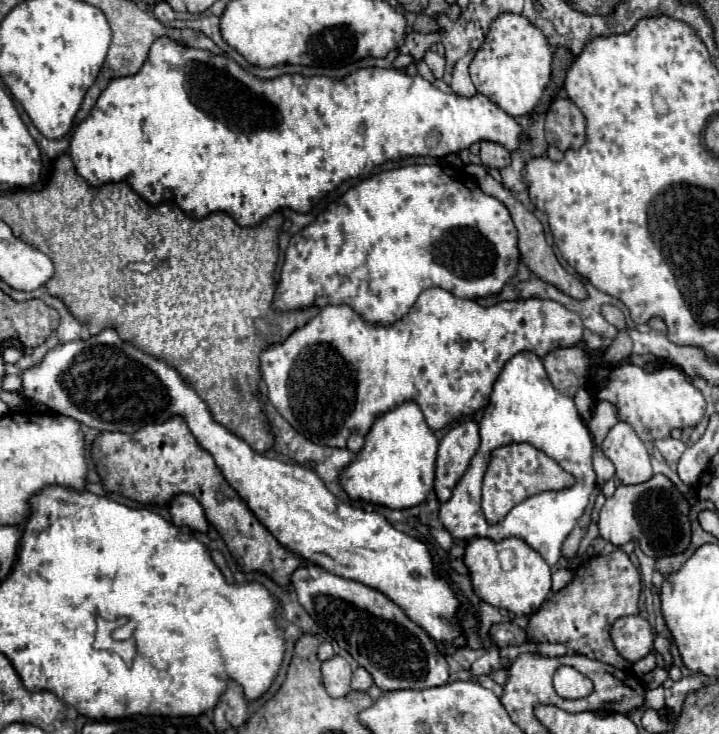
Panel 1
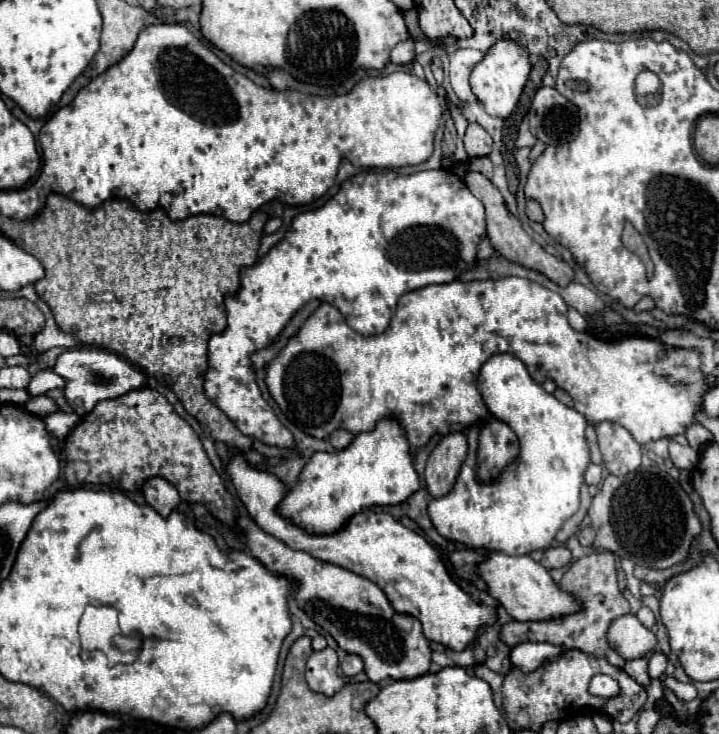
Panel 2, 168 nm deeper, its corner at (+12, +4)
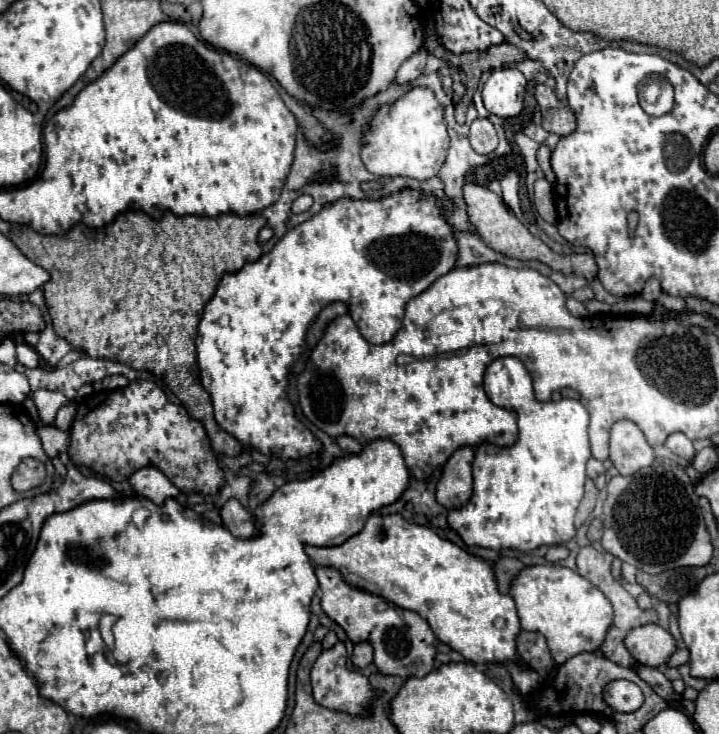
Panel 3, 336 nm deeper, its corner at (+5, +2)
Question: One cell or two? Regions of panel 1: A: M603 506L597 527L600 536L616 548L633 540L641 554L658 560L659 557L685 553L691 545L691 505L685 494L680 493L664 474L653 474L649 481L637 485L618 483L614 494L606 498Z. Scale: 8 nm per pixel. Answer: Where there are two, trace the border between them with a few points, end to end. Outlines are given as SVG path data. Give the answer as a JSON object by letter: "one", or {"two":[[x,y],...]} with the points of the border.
{"A":"one"}

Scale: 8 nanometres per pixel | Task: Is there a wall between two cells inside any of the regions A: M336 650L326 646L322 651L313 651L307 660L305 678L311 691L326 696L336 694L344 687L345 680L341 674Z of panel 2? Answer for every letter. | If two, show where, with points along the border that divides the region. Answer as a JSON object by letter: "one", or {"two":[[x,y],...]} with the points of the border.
{"A":"one"}

